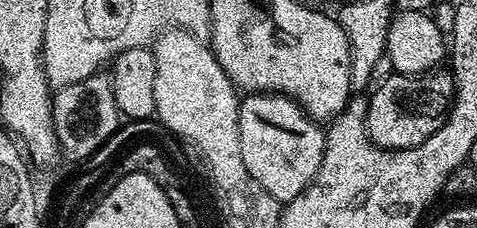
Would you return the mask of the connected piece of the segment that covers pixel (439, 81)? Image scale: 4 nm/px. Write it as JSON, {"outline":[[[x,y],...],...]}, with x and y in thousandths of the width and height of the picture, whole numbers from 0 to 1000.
{"outline":[[[916,307],[912,320],[891,320],[878,338],[868,329],[816,325],[816,346],[797,364],[797,386],[776,417],[771,456],[771,601],[792,645],[807,654],[836,654],[866,645],[885,618],[893,618],[931,544],[931,518],[939,509],[939,482],[948,469],[948,443],[956,408],[954,360],[937,307]]]}

